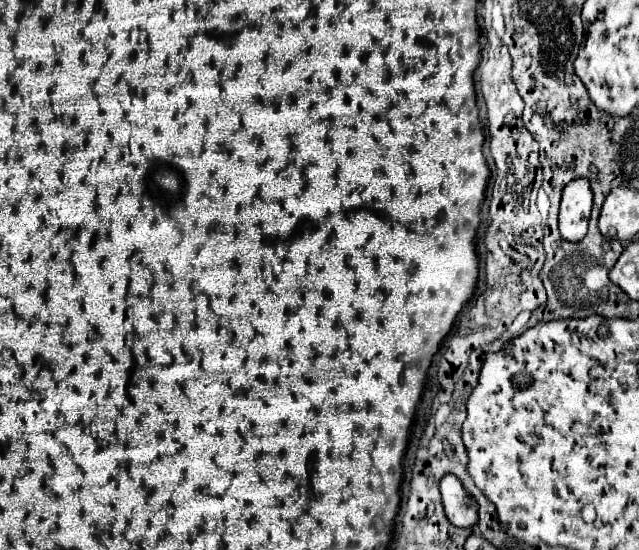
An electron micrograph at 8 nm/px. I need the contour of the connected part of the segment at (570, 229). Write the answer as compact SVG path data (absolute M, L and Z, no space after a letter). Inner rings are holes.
M576 178L566 184L560 204L560 234L564 240L582 240L588 232L592 210L592 188L586 178Z

